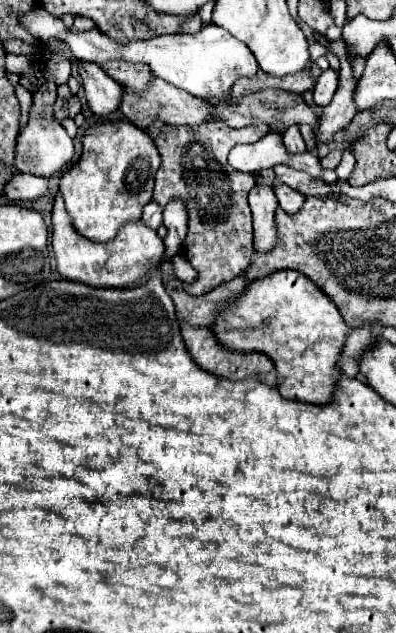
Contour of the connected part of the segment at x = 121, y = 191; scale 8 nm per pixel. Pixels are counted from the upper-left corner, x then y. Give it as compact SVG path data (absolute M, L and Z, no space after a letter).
M122 120L97 122L83 138L81 160L61 176L59 192L73 228L87 240L111 242L121 224L141 220L143 206L151 202L159 152L147 132Z

